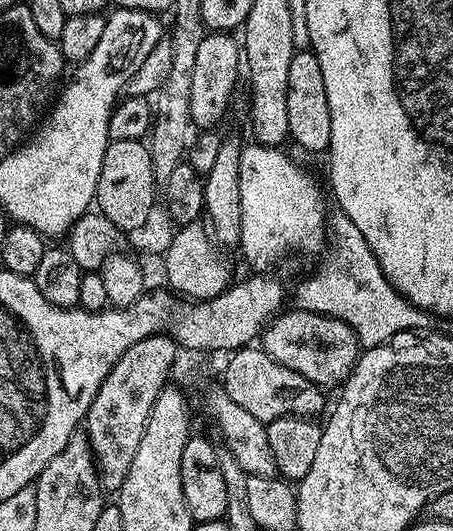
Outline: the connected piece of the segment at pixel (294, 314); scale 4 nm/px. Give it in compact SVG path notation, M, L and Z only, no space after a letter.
M295 308L283 312L277 313L262 332L260 344L268 356L321 388L343 383L359 359L359 340L354 332L341 320L317 312Z

